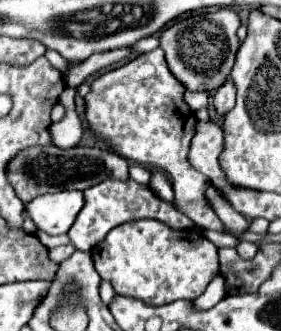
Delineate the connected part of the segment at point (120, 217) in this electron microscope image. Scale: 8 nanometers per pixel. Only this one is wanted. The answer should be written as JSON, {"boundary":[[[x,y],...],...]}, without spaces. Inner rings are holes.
{"boundary":[[[102,180],[100,184],[88,188],[84,192],[84,198],[86,204],[68,232],[70,242],[82,252],[90,252],[112,228],[140,218],[156,218],[174,230],[187,230],[194,227],[194,223],[174,204],[160,200],[148,186],[138,184],[134,180]]]}

